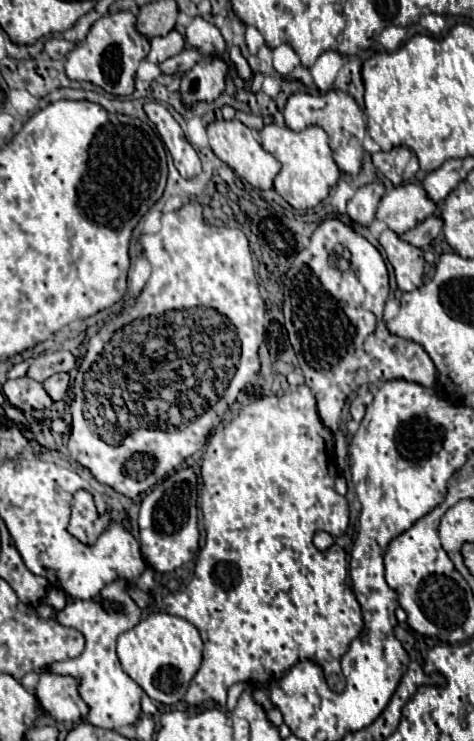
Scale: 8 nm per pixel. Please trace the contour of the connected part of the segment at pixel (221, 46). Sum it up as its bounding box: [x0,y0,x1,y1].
[186,17,226,55]

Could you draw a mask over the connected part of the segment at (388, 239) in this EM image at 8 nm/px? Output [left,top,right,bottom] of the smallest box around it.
[380,229,424,291]

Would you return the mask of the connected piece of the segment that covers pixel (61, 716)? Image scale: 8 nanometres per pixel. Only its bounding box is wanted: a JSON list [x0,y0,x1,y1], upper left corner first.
[36,671,88,723]

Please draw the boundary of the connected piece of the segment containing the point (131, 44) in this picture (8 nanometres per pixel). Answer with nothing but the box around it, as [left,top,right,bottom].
[66,11,150,95]

